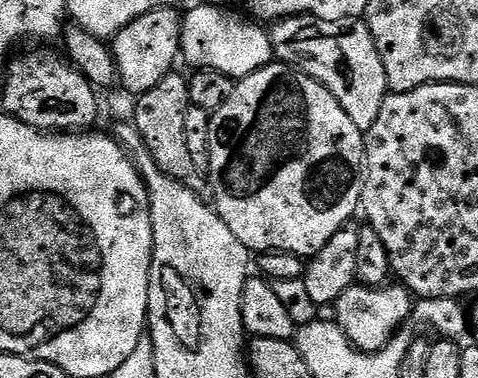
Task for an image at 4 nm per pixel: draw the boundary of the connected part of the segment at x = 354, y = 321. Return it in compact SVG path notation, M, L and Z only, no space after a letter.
M357 283L342 291L340 298L334 302L334 320L344 329L356 349L366 353L377 352L385 348L388 341L404 328L407 317L412 313L412 301L413 294L399 283L389 283L383 287Z

